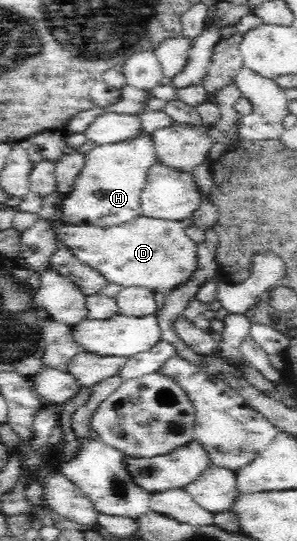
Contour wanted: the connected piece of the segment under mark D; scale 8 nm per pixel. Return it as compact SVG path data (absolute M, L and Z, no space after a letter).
M143 215L127 224L109 228L89 224L71 226L62 222L57 222L54 228L56 240L70 246L81 261L101 271L113 284L146 286L164 294L185 280L196 267L198 244L187 236L181 221Z

